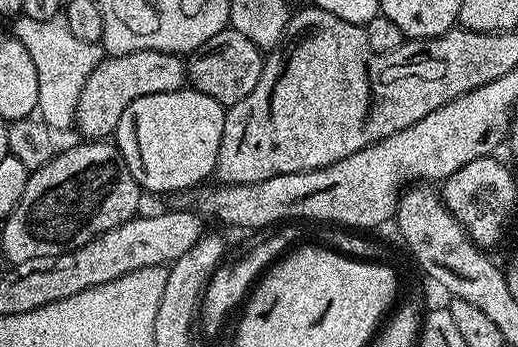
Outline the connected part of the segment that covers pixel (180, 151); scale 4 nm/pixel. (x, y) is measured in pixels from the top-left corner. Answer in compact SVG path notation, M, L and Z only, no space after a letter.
M189 87L160 95L144 95L136 99L136 103L128 103L124 115L120 115L116 144L128 171L132 171L145 192L146 189L150 193L178 193L181 189L190 191L201 186L205 182L202 180L217 170L225 118L226 109L220 102Z

